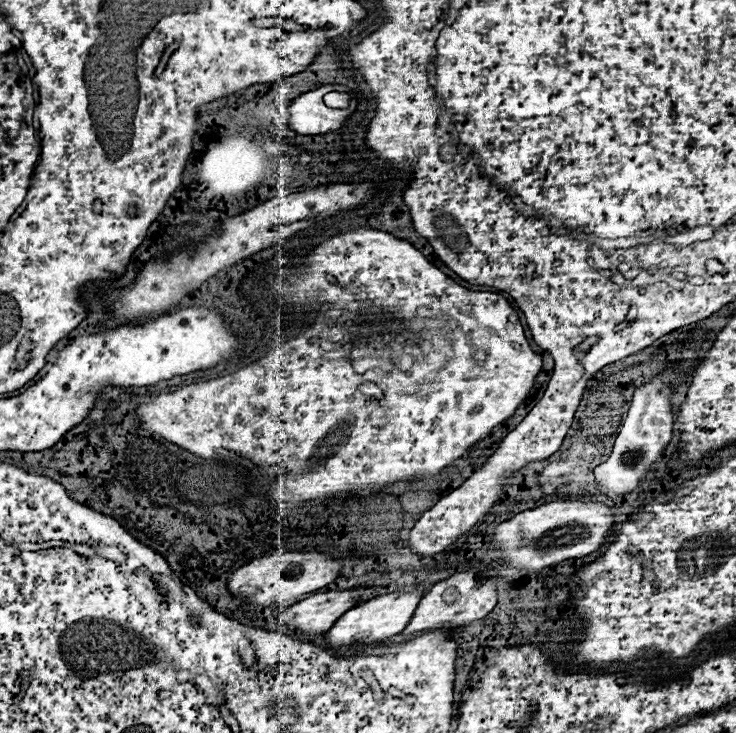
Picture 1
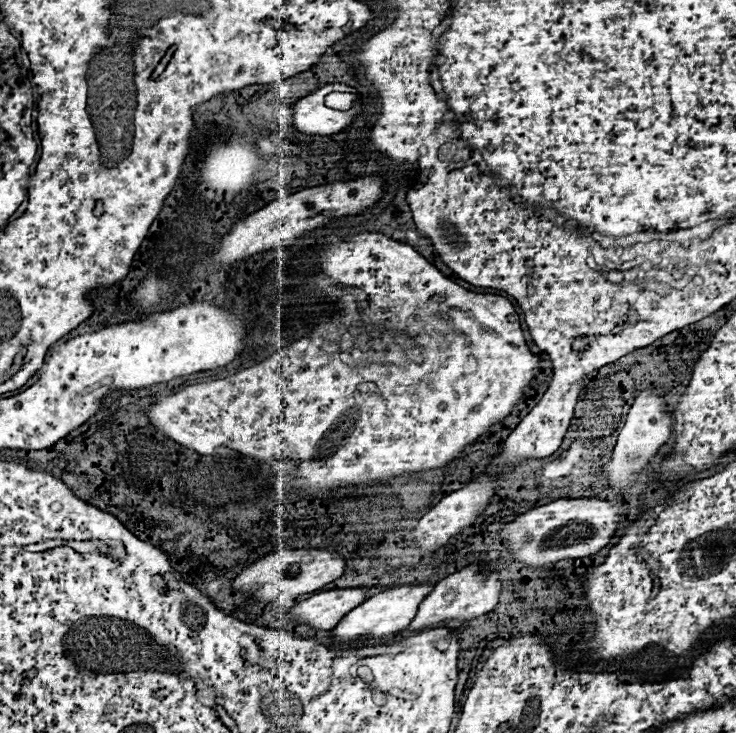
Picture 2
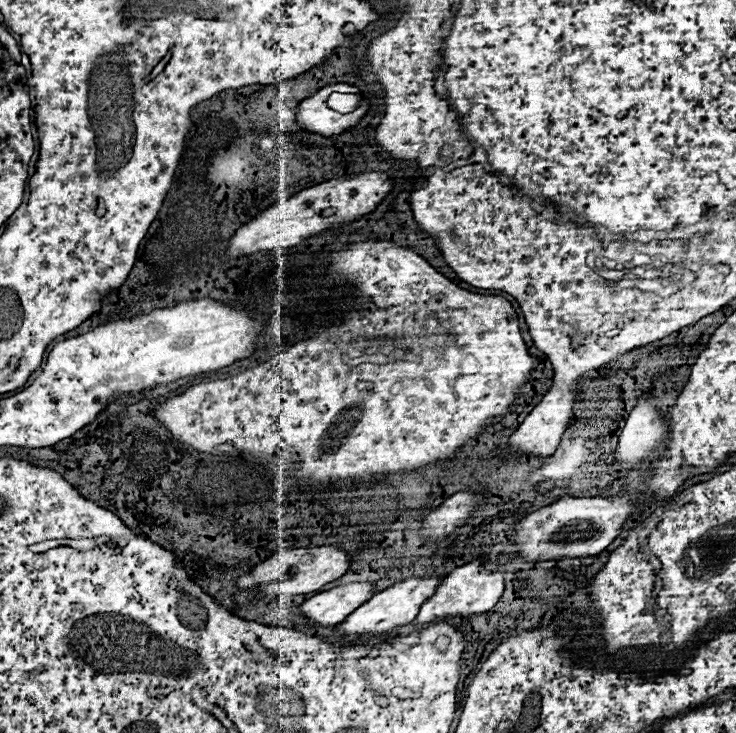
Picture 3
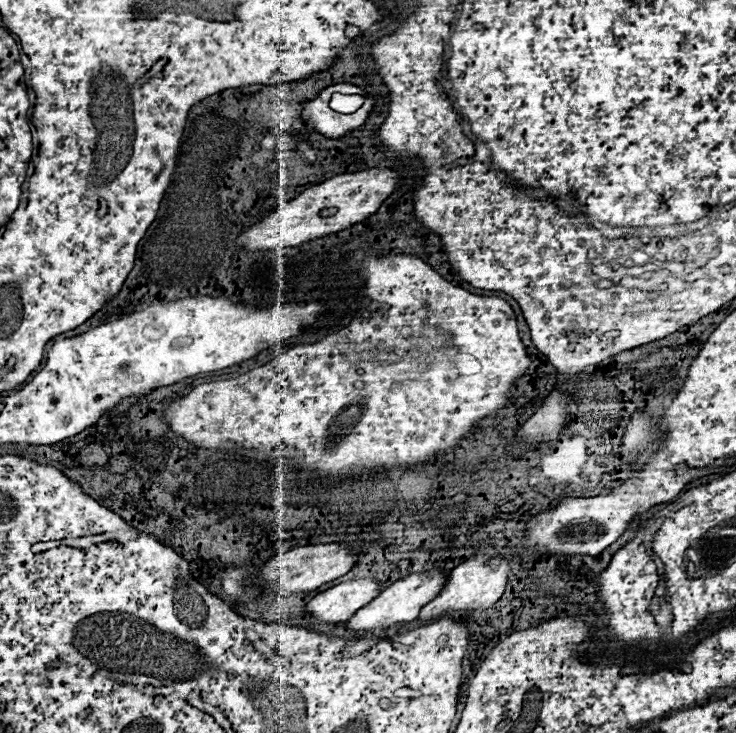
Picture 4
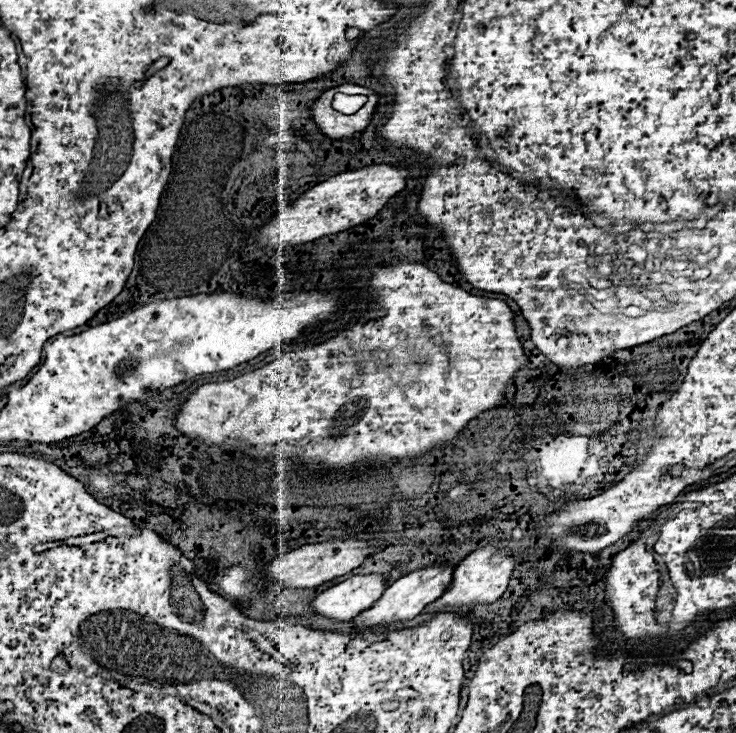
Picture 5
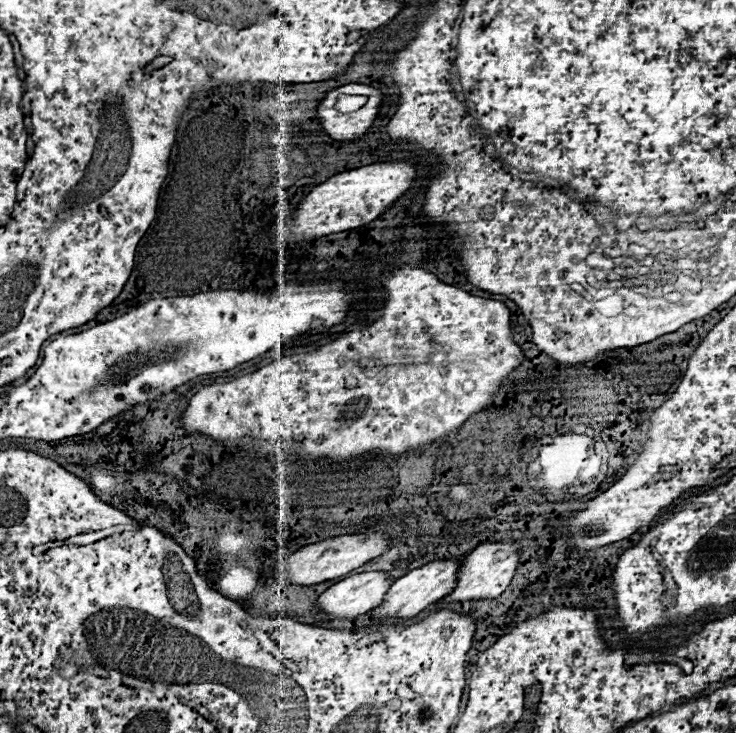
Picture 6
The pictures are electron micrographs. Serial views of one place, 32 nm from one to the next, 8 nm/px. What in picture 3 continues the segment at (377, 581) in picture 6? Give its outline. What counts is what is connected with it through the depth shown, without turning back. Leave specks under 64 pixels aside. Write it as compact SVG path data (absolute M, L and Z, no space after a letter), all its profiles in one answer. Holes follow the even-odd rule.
M358 582L348 586L338 586L326 592L318 592L298 606L298 614L312 624L330 628L340 624L354 608L372 598L372 584Z

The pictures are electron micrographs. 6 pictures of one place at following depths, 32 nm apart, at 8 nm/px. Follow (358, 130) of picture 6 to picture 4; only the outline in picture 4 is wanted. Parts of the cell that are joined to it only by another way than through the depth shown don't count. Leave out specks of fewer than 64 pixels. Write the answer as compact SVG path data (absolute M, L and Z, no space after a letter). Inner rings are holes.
M334 84L334 86L328 86L324 88L316 98L304 102L302 106L302 114L300 114L300 120L314 128L316 132L320 132L322 136L326 138L340 138L352 130L358 130L362 124L365 123L368 117L368 112L372 110L372 104L374 104L374 98L366 98L366 102L362 104L362 108L359 108L356 112L345 115L338 113L334 110L330 110L328 102L330 102L330 96L334 92L346 92L346 94L366 94L364 90L360 90L358 86L354 84Z

